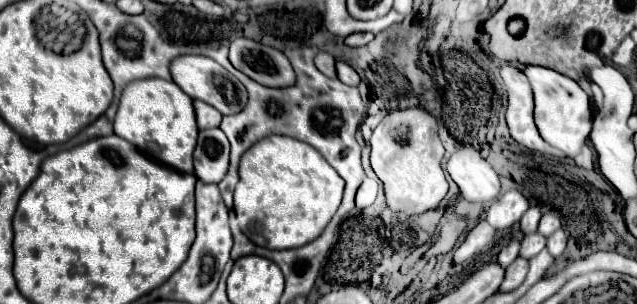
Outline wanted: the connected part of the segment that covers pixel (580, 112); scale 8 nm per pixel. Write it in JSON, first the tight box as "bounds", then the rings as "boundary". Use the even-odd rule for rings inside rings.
{"bounds":[524,66,594,158],"boundary":[[[524,66],[524,74],[528,76],[534,92],[534,120],[540,136],[548,144],[562,150],[568,158],[574,158],[586,146],[592,130],[594,114],[592,114],[590,96],[572,78],[566,78],[544,66]]]}

